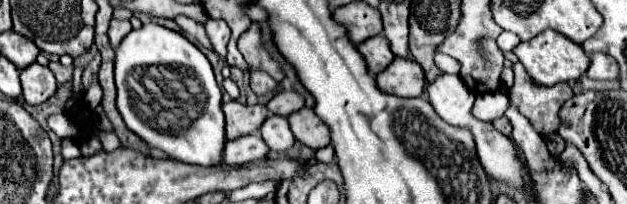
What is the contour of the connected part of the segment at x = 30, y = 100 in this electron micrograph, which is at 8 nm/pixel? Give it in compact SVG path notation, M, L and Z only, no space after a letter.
M32 63L30 67L20 71L22 95L28 105L40 105L56 93L56 79L48 67Z

